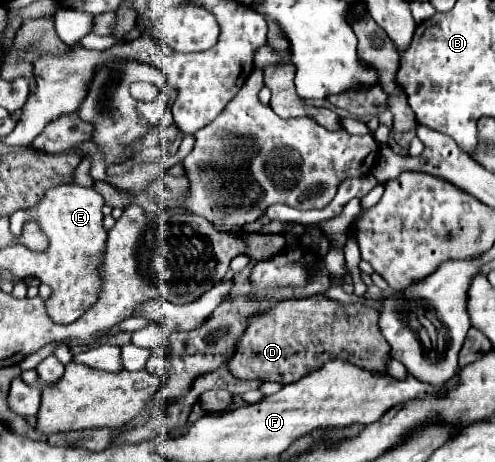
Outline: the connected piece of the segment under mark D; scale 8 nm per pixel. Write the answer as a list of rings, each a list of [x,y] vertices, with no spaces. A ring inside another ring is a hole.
[[[319,295],[309,299],[293,301],[293,305],[277,305],[269,311],[257,313],[247,317],[247,329],[239,335],[233,357],[227,361],[227,369],[237,379],[259,379],[259,381],[277,381],[277,383],[291,383],[295,379],[303,377],[303,359],[305,357],[319,357],[319,353],[327,355],[327,359],[345,359],[353,365],[359,365],[363,369],[375,371],[375,373],[387,373],[387,361],[389,361],[389,343],[385,337],[381,337],[381,329],[377,327],[377,311],[371,307],[365,307],[359,303],[359,309],[355,305],[341,305],[335,301],[327,301]]]

